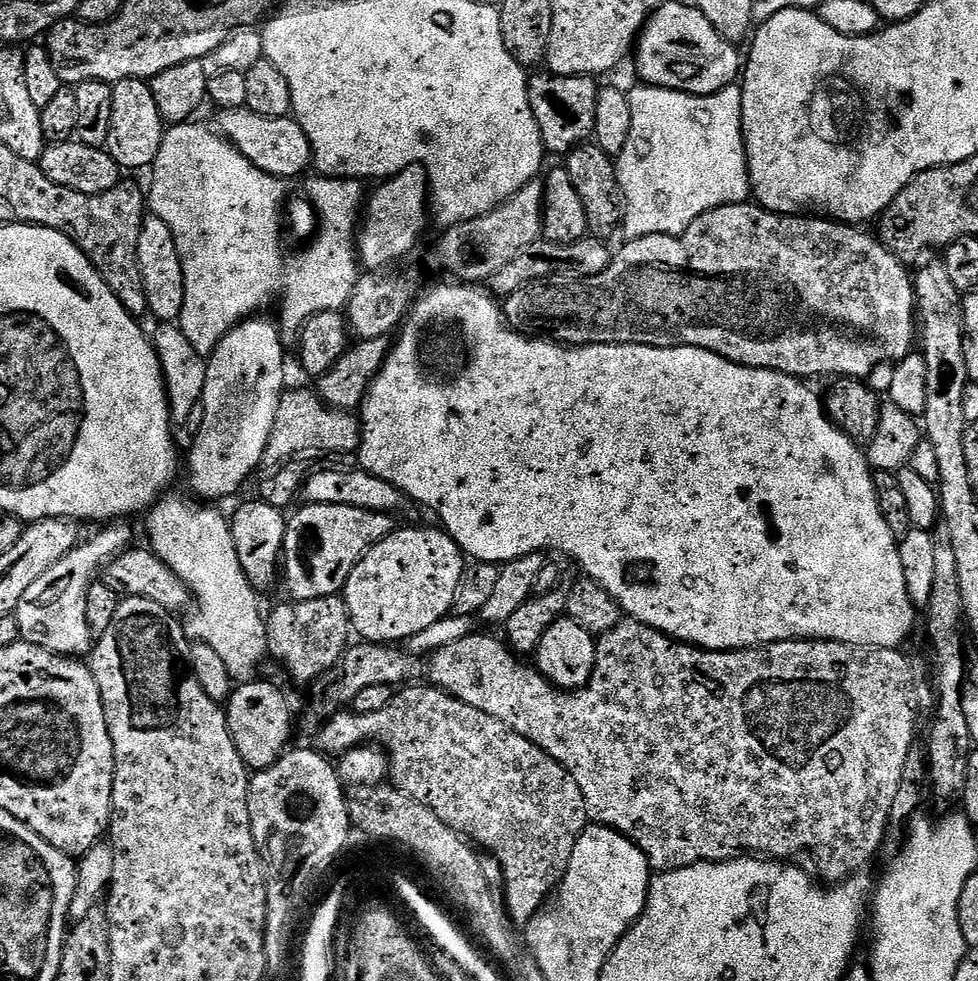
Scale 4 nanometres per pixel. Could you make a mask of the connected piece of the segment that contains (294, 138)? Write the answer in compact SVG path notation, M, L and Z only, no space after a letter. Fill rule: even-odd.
M235 108L229 112L221 111L219 135L223 136L232 147L254 165L271 176L289 178L300 176L309 170L312 161L311 142L296 119L291 115L282 118L266 118L262 114L254 114L249 108Z

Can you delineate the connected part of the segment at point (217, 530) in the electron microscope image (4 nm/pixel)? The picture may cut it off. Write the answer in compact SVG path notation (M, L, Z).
M172 496L167 498L161 498L152 505L150 511L147 513L146 519L148 519L148 540L153 552L155 552L158 558L162 558L162 562L166 562L166 566L170 566L170 570L174 570L174 574L178 574L178 578L182 580L185 586L187 586L191 599L194 601L194 608L196 604L196 613L193 614L189 620L186 620L186 635L189 641L199 642L210 646L215 652L222 657L222 662L226 662L226 670L230 670L233 681L236 682L252 682L257 679L256 671L260 668L260 663L263 662L264 656L269 655L268 651L268 626L266 623L265 613L260 613L260 600L258 597L257 589L252 587L252 584L246 578L246 574L242 570L242 566L238 562L238 550L234 550L234 538L232 537L232 525L227 515L223 516L220 512L215 512L215 507L205 506L203 503L195 502L191 504L188 500L179 500L178 497Z

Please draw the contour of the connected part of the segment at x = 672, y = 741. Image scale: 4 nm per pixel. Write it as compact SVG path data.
M631 618L621 619L618 627L604 633L596 641L596 661L592 677L588 679L585 688L575 690L561 690L544 678L544 675L537 672L535 667L524 664L516 664L518 656L516 652L508 646L499 636L479 636L473 634L466 638L458 638L458 642L450 642L450 646L442 646L438 651L431 653L429 664L426 664L426 676L433 685L441 688L442 691L450 693L454 698L466 702L466 706L474 706L474 710L482 710L494 718L498 718L506 726L510 726L522 738L534 742L550 758L554 758L564 769L578 782L578 790L582 790L582 798L588 807L588 815L595 823L604 825L605 828L614 828L624 835L627 840L632 840L640 847L642 854L646 854L649 868L657 873L673 872L679 868L685 868L691 864L701 862L719 862L721 860L731 860L737 854L759 854L764 858L796 858L799 852L805 852L810 859L816 863L815 871L820 871L819 879L824 882L844 882L859 870L863 864L868 864L876 856L876 851L880 848L880 843L884 840L884 831L890 828L892 819L892 793L896 791L898 783L898 770L906 766L906 758L913 755L912 743L916 740L916 672L912 669L912 664L903 656L903 651L894 648L867 648L866 646L854 646L853 644L843 644L837 640L783 640L773 644L764 644L760 648L739 648L733 652L711 652L705 648L696 648L692 644L681 644L679 640L646 626L642 622Z

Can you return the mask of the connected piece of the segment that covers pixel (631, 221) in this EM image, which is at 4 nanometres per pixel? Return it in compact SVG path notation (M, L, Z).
M645 84L637 87L628 94L632 120L625 148L616 160L625 237L636 240L650 234L683 236L690 222L711 208L745 203L751 195L751 184L741 126L741 87L733 84L706 96L692 96Z

